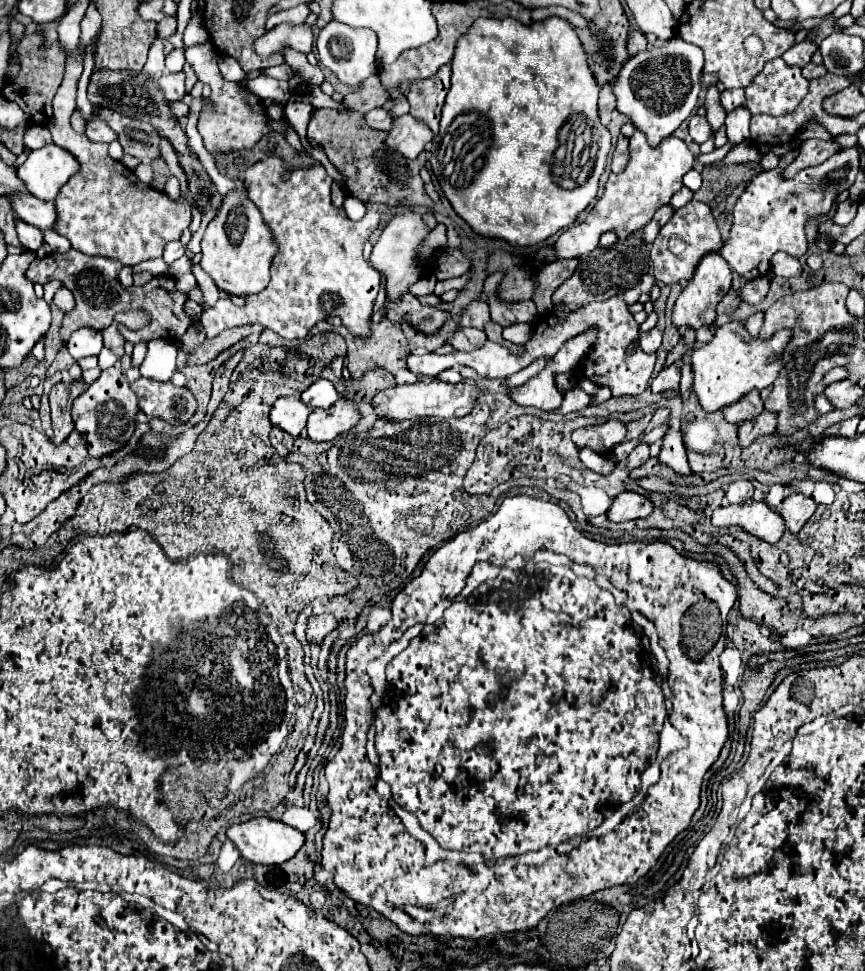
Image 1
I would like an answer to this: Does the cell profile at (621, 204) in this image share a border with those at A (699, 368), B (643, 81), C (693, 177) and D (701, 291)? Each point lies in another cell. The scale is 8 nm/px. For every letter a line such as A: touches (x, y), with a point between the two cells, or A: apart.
A: apart
B: touches (647, 140)
C: touches (685, 173)
D: apart

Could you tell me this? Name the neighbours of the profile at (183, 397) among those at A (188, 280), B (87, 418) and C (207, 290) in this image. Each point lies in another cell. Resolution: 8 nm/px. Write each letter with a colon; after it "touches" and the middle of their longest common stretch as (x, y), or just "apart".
A: apart
B: touches (135, 395)
C: apart

